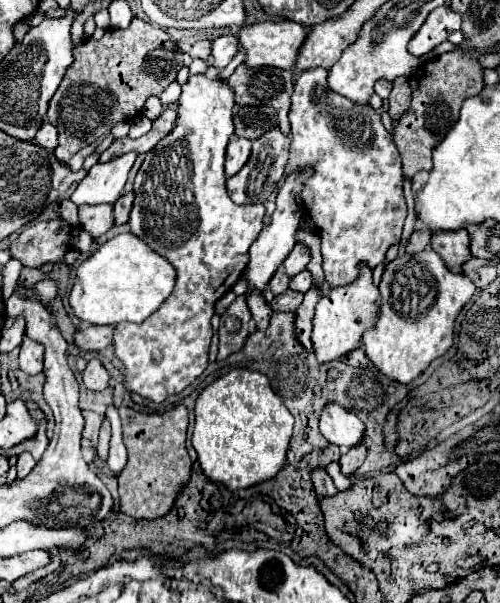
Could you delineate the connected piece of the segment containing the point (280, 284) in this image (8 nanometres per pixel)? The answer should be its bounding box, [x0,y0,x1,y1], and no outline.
[269,273,291,295]

